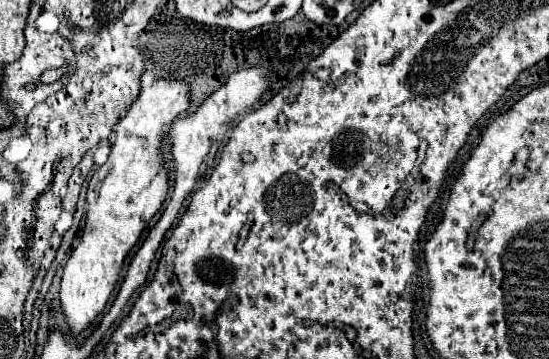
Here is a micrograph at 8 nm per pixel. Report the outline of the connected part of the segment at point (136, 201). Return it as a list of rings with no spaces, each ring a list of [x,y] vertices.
[[[155,80],[143,88],[115,126],[115,144],[109,160],[95,170],[87,188],[85,226],[79,244],[71,252],[61,276],[61,306],[73,334],[83,332],[105,308],[115,288],[125,256],[137,244],[143,228],[159,212],[167,196],[167,170],[161,164],[159,146],[163,130],[189,108],[189,86],[185,82]]]

